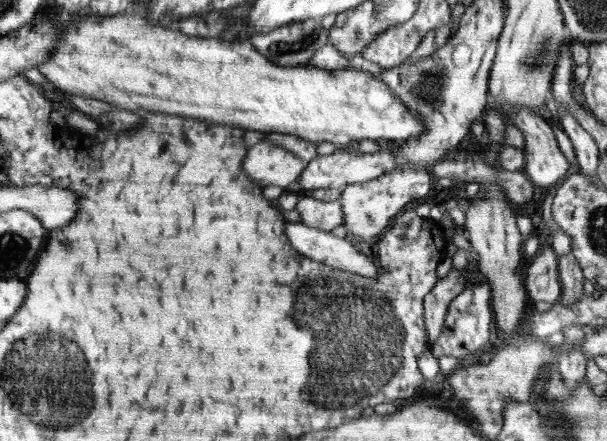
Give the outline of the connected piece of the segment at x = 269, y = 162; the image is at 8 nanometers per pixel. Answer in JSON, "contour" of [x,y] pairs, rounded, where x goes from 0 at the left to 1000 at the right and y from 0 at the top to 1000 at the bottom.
{"contour":[[[437,317],[405,340],[399,363],[400,388],[430,424],[458,422],[471,431],[476,417],[493,413],[506,367],[466,331]]]}

